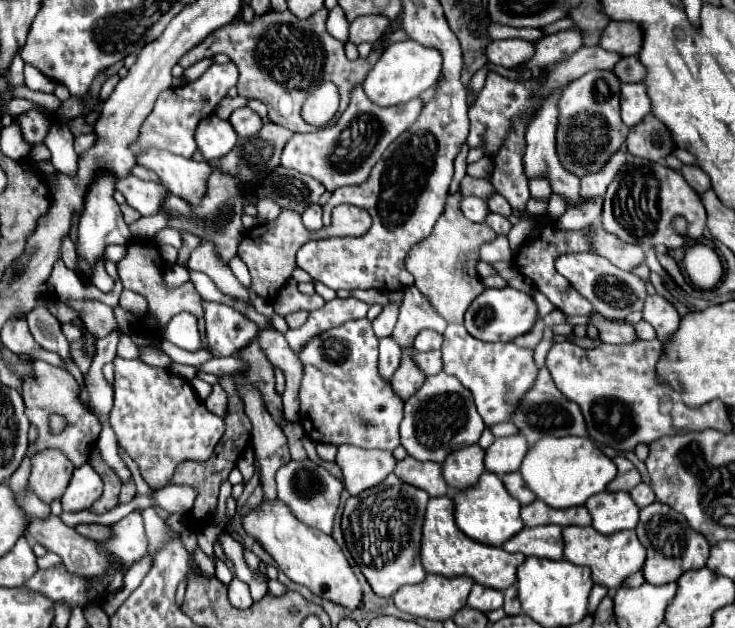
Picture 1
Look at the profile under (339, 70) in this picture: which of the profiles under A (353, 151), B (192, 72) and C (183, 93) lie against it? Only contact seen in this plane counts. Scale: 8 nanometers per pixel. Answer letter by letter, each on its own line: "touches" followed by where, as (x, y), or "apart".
A: touches (349, 101)
B: touches (197, 61)
C: touches (238, 71)

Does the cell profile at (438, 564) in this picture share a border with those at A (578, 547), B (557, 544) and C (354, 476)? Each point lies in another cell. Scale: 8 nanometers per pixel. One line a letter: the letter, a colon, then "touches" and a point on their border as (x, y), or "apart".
A: apart
B: touches (514, 552)
C: apart

